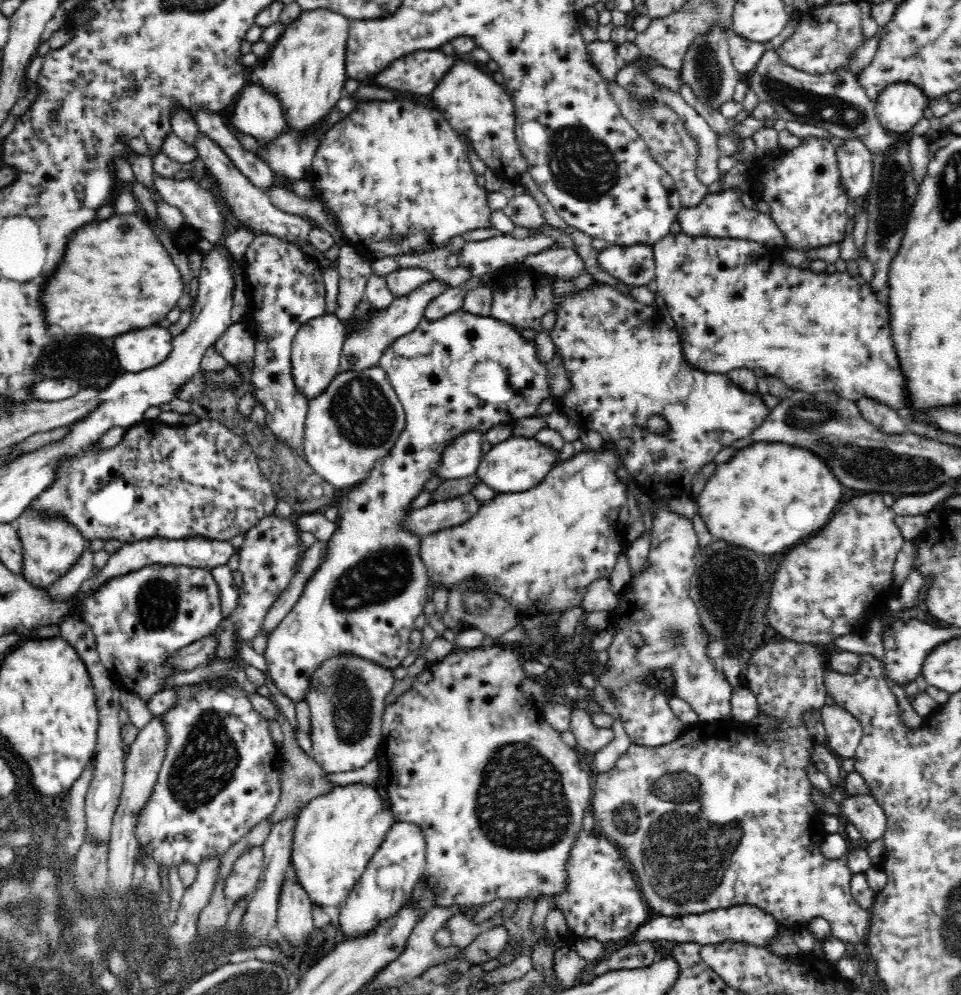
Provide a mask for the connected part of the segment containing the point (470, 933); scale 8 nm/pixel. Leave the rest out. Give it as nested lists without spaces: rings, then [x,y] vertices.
[[[486,902],[486,904],[480,904],[478,908],[472,908],[468,914],[464,911],[452,915],[452,918],[445,923],[452,933],[452,945],[463,949],[467,947],[476,936],[480,935],[482,932],[488,931],[492,926],[505,924],[503,920],[499,920],[498,917],[494,917],[493,922],[487,920],[477,926],[474,924],[473,917],[481,908],[487,906],[487,904],[489,903]]]

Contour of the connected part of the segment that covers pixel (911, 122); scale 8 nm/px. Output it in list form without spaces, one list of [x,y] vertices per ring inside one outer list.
[[[894,83],[883,88],[875,100],[875,111],[881,125],[888,131],[903,133],[914,128],[924,116],[924,110],[930,108],[930,98],[925,96],[921,88],[910,83]]]

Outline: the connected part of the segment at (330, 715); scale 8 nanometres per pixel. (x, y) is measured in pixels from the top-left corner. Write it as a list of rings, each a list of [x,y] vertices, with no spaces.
[[[350,653],[328,658],[317,667],[304,700],[310,708],[311,755],[324,772],[360,770],[377,758],[386,699],[395,682],[391,669]]]

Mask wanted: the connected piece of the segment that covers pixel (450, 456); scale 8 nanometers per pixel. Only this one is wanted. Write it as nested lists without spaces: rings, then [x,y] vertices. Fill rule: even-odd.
[[[470,428],[448,444],[439,460],[437,474],[445,479],[458,479],[477,474],[481,461],[486,430]]]

